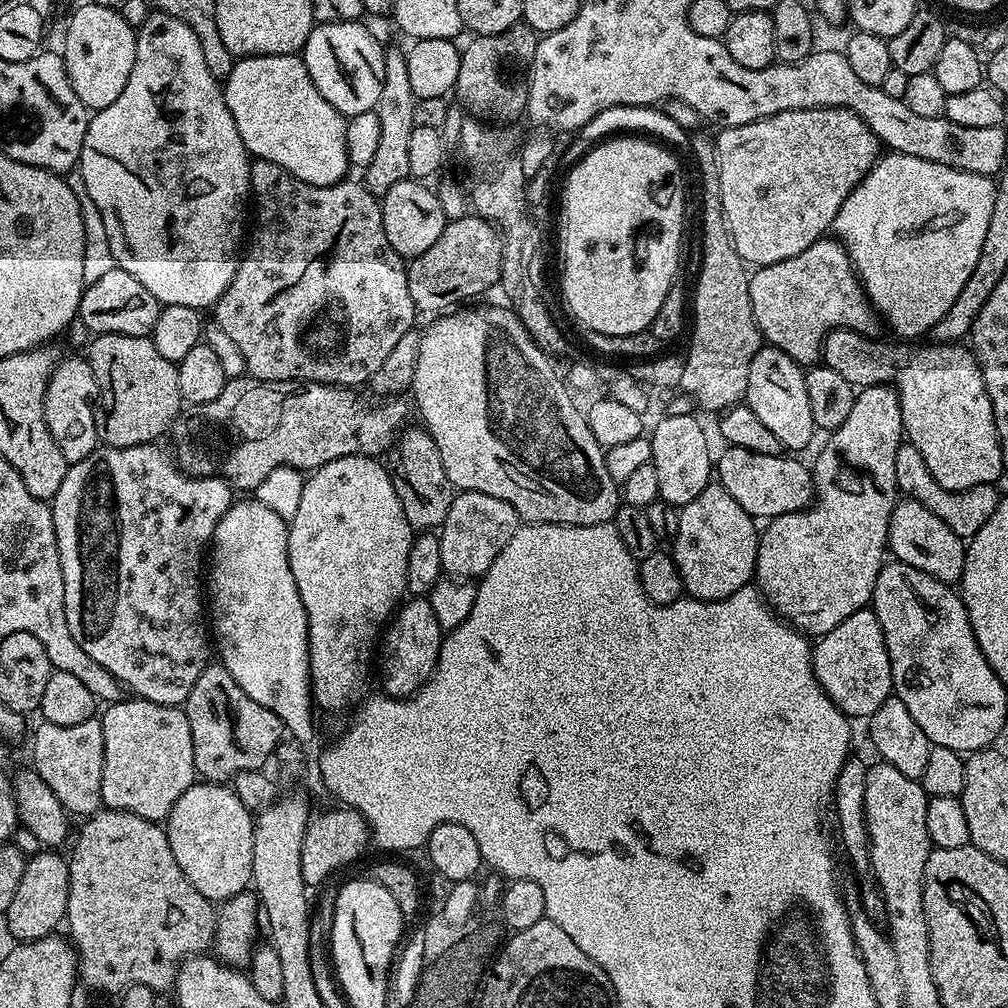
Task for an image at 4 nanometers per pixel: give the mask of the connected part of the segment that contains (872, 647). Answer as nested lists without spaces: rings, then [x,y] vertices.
[[[871,607],[850,614],[846,622],[838,622],[838,626],[819,637],[811,649],[816,681],[824,693],[844,711],[845,716],[872,716],[874,710],[878,710],[878,706],[882,706],[882,702],[893,695],[890,654],[886,650],[882,626]]]

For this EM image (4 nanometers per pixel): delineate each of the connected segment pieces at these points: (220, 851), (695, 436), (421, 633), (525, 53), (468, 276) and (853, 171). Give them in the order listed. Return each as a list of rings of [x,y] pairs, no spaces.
[[[197,782],[174,802],[166,821],[170,850],[182,866],[182,874],[198,890],[198,894],[213,902],[229,900],[245,891],[252,882],[253,813],[224,782]]]
[[[662,415],[656,424],[656,429],[651,429],[652,465],[658,470],[658,490],[660,499],[673,506],[683,506],[694,502],[698,494],[713,479],[714,452],[708,449],[708,436],[704,428],[695,420],[695,415],[671,416]]]
[[[412,598],[401,603],[383,629],[378,644],[383,695],[397,698],[416,695],[436,670],[441,639],[442,629],[432,609],[431,599]]]
[[[523,22],[510,26],[510,30],[502,30],[502,34],[473,35],[468,45],[463,45],[458,66],[458,82],[454,96],[464,103],[465,113],[485,122],[512,122],[515,116],[523,117],[528,107],[528,73],[534,62],[534,50],[538,33]]]
[[[469,214],[447,221],[438,242],[426,254],[411,257],[407,265],[410,298],[417,313],[444,314],[455,309],[455,304],[482,295],[487,288],[495,289],[500,282],[503,249],[500,234],[489,220]]]
[[[807,108],[806,110],[786,110],[773,116],[762,118],[758,122],[750,122],[746,126],[734,126],[733,128],[722,128],[715,133],[714,143],[716,145],[716,165],[718,166],[718,190],[722,202],[722,214],[728,227],[728,233],[732,239],[732,245],[741,260],[748,266],[763,266],[774,262],[786,262],[786,258],[794,258],[794,254],[802,254],[806,246],[814,246],[816,240],[821,239],[831,229],[834,218],[846,202],[846,198],[862,182],[862,178],[872,169],[876,161],[882,155],[882,145],[877,136],[854,114],[845,108]]]

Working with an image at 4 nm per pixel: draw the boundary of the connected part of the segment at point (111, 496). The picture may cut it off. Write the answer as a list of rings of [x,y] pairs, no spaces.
[[[153,442],[129,448],[97,447],[95,452],[91,452],[77,464],[69,464],[66,478],[62,478],[62,486],[58,486],[58,494],[52,497],[50,507],[54,518],[58,554],[62,562],[66,623],[70,626],[70,634],[74,634],[74,642],[78,642],[78,646],[82,646],[82,650],[86,650],[86,654],[90,654],[94,662],[98,662],[106,670],[115,672],[116,679],[127,687],[129,684],[132,688],[144,688],[148,680],[152,680],[156,688],[172,688],[171,703],[180,706],[188,699],[190,690],[194,690],[198,674],[202,674],[202,670],[210,663],[210,628],[206,623],[206,596],[205,593],[204,596],[200,593],[200,567],[203,564],[205,567],[206,549],[222,514],[226,514],[226,510],[234,502],[234,489],[227,480],[221,480],[219,476],[197,476],[181,470],[174,463],[173,457],[172,460],[168,457],[169,449],[159,448],[160,446],[159,443]]]

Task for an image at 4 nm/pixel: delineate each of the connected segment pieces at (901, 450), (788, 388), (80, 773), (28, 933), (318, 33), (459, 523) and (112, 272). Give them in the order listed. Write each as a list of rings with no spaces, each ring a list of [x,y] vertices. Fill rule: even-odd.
[[[901,442],[898,446],[898,454],[894,454],[894,478],[897,489],[907,499],[926,506],[930,514],[942,518],[942,522],[946,522],[946,526],[950,526],[950,530],[954,530],[954,534],[962,538],[970,538],[978,534],[982,526],[986,526],[990,514],[994,514],[1001,497],[1001,493],[996,491],[995,484],[970,486],[966,490],[946,490],[946,486],[938,486],[926,462],[922,462],[922,454],[918,454],[918,450],[914,450],[914,446],[907,442]]]
[[[762,346],[750,362],[746,397],[748,408],[754,410],[758,419],[772,431],[774,438],[778,438],[781,449],[791,450],[796,454],[800,454],[811,442],[812,435],[817,435],[818,432],[814,418],[810,418],[810,402],[806,399],[804,373],[805,369],[797,364],[794,358],[790,358],[790,354],[771,346]]]
[[[93,718],[91,720],[87,720],[86,722],[78,723],[76,726],[56,726],[54,723],[46,723],[41,721],[38,724],[38,728],[34,732],[34,738],[32,740],[32,768],[33,771],[36,771],[39,776],[42,778],[44,782],[48,785],[50,790],[54,791],[54,796],[58,798],[60,804],[64,808],[64,810],[71,815],[78,814],[80,818],[87,818],[91,816],[96,811],[101,809],[101,782],[102,782],[102,766],[104,765],[105,758],[105,750],[104,743],[102,742],[102,728],[99,722],[99,719]]]
[[[40,850],[37,856],[27,857],[28,865],[22,874],[22,882],[14,894],[14,902],[10,902],[10,910],[6,914],[8,932],[16,942],[37,940],[53,935],[56,928],[65,923],[68,914],[68,873],[67,859],[56,850]]]
[[[360,20],[346,22],[317,23],[313,27],[310,38],[306,38],[302,59],[314,86],[318,86],[318,94],[330,102],[342,115],[347,118],[354,114],[373,111],[378,102],[378,94],[382,94],[384,81],[384,54],[386,48],[376,41],[376,36]]]
[[[457,491],[450,502],[450,514],[446,514],[438,529],[444,572],[460,582],[479,581],[494,566],[494,558],[502,554],[502,546],[514,538],[521,524],[510,502],[490,498],[490,494]]]
[[[109,266],[96,281],[89,283],[80,299],[79,323],[84,323],[92,334],[130,334],[151,337],[154,322],[162,305],[142,282],[137,282],[126,270]]]

